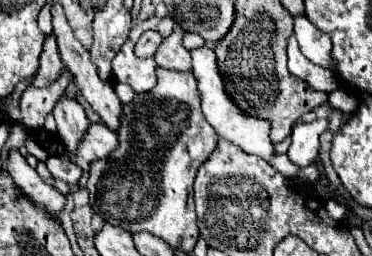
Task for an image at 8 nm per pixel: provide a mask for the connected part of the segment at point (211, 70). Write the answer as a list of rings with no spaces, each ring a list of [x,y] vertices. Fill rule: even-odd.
[[[199,47],[195,51],[191,51],[193,57],[193,75],[199,81],[199,91],[201,91],[201,99],[203,99],[203,113],[207,117],[207,121],[211,123],[211,127],[217,131],[217,135],[233,145],[237,145],[243,153],[247,155],[259,155],[265,161],[269,161],[273,167],[277,167],[279,173],[283,173],[289,179],[299,179],[301,175],[301,167],[293,165],[287,155],[273,155],[273,143],[269,141],[269,125],[265,125],[265,121],[255,121],[255,117],[245,117],[235,105],[233,101],[229,101],[225,89],[223,89],[223,79],[217,73],[217,65],[215,65],[215,53],[211,47]]]

